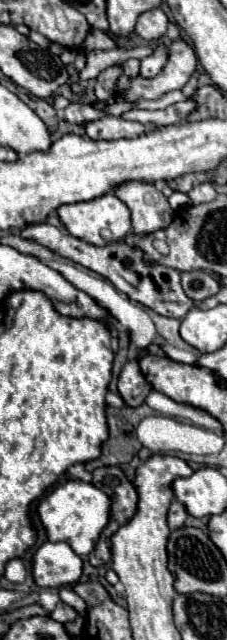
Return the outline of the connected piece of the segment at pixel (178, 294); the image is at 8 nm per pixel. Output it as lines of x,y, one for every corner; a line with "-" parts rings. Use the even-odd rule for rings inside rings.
47,223
27,225
25,229
19,231
19,237
33,239
35,243
47,247
49,251
95,271
97,275
109,279
131,301
137,301
145,307
153,309
159,315
183,319
189,309
199,307
199,303
189,299
185,295
185,291
181,289
181,275
175,269
165,269
163,265
145,265
145,261
141,261
141,253
137,253
137,249
125,249
125,245
121,245
121,243
109,243
109,245
97,247
97,245
91,245
91,243
77,239
73,235
65,235
59,227
53,227

